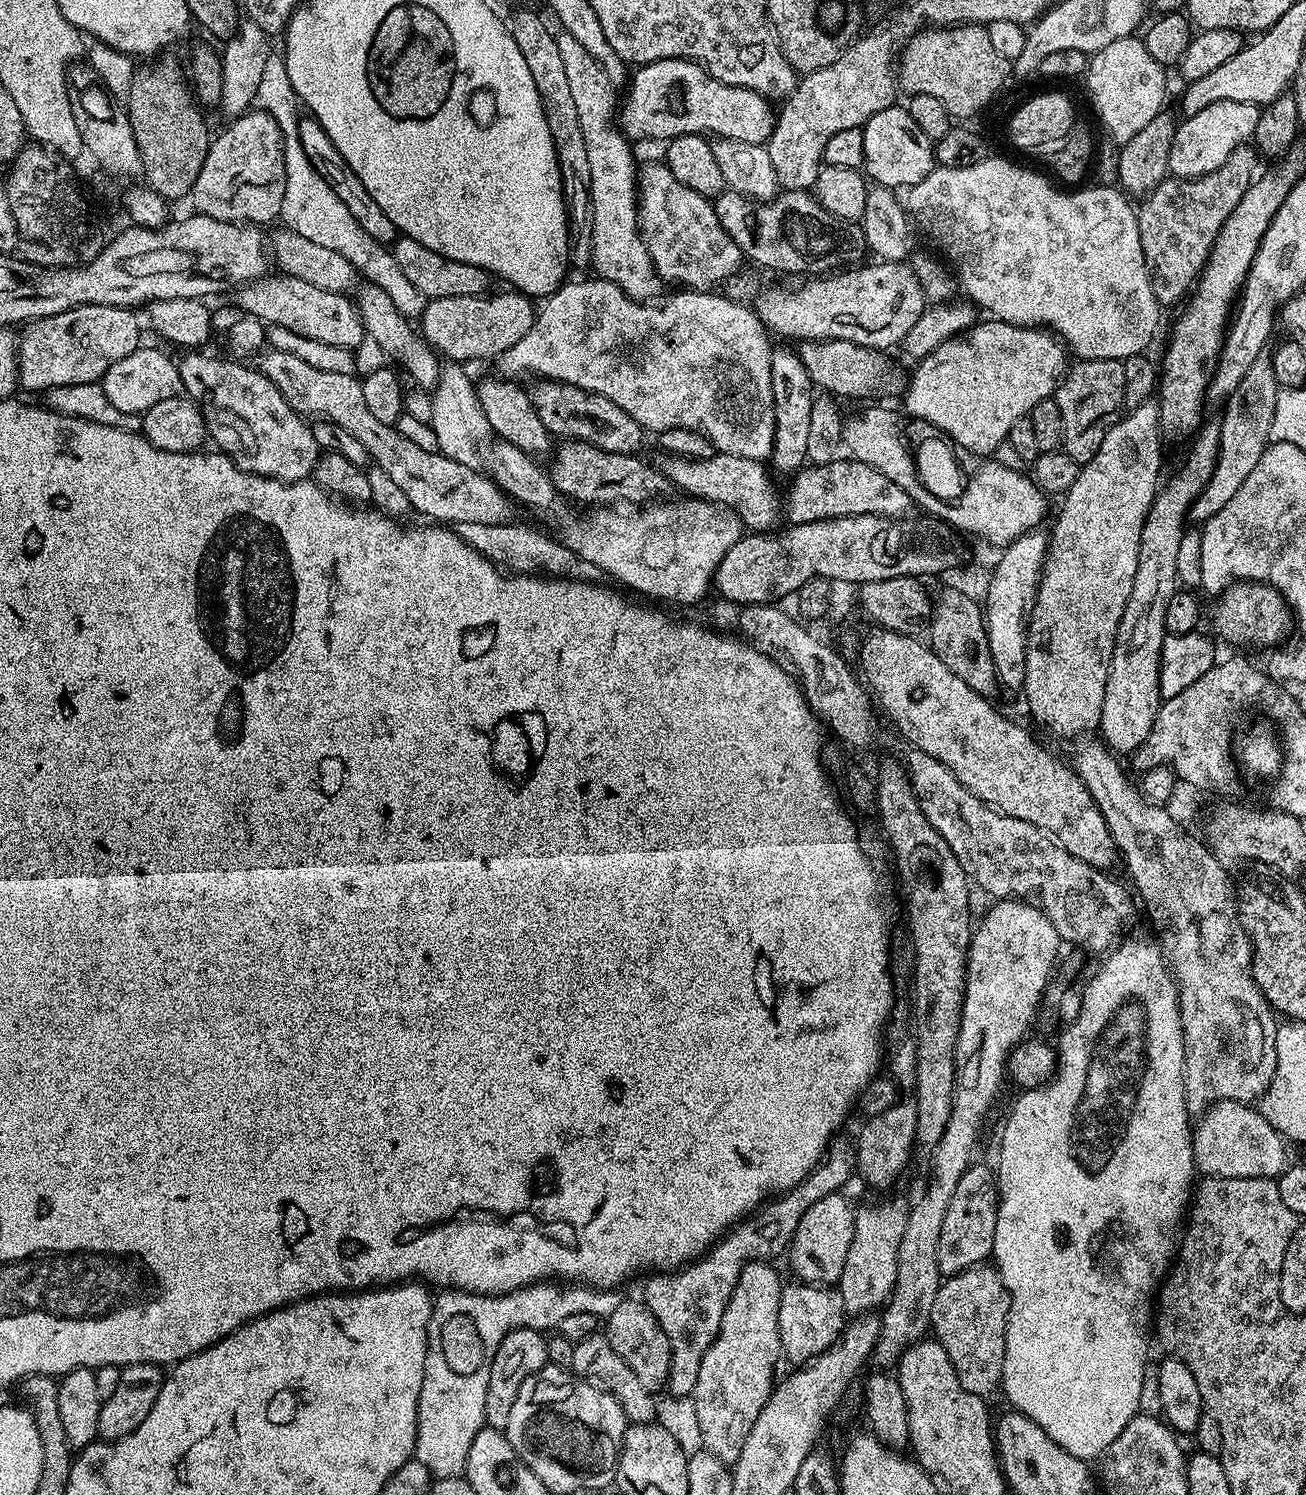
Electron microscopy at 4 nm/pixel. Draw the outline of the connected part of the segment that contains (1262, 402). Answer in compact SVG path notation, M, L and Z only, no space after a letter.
M1261 354L1254 358L1254 366L1250 366L1246 378L1242 378L1234 394L1228 396L1223 405L1224 418L1218 426L1220 446L1214 474L1210 482L1206 482L1206 490L1202 490L1202 494L1192 504L1190 516L1193 521L1203 522L1218 514L1230 502L1230 498L1238 494L1242 482L1246 482L1247 476L1254 471L1254 466L1258 466L1258 458L1262 458L1270 443L1271 426L1280 391L1278 378L1274 378L1271 355Z

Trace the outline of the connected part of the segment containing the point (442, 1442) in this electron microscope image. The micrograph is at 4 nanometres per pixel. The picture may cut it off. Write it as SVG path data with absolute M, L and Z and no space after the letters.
M541 1282L527 1284L513 1292L503 1292L500 1296L479 1296L477 1292L444 1290L432 1302L432 1317L428 1320L428 1349L426 1366L422 1378L422 1390L418 1398L418 1418L416 1419L416 1450L414 1458L426 1466L433 1477L464 1476L466 1458L470 1445L485 1427L486 1390L490 1386L490 1370L502 1338L513 1328L534 1328L544 1334L559 1329L560 1323L573 1314L594 1314L607 1318L614 1314L622 1296L610 1288L593 1288L575 1282Z

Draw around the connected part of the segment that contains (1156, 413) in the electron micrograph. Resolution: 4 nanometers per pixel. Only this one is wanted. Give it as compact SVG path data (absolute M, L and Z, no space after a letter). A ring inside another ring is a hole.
M1153 398L1142 402L1137 408L1121 415L1120 420L1102 438L1102 446L1080 469L1078 478L1074 478L1074 486L1062 497L1064 505L1060 508L1060 517L1056 526L1050 531L1048 559L1044 562L1044 571L1040 574L1040 584L1036 588L1036 601L1032 604L1028 614L1026 631L1028 633L1028 650L1024 654L1024 686L1022 695L1028 699L1028 712L1052 736L1061 736L1068 740L1071 736L1080 736L1083 732L1095 733L1102 718L1102 698L1106 698L1106 682L1110 674L1110 658L1114 658L1114 642L1118 634L1118 622L1122 622L1122 612L1126 610L1126 602L1130 602L1130 590L1134 590L1134 574L1138 574L1138 550L1142 538L1142 526L1146 522L1152 503L1156 501L1156 494L1161 487L1160 480L1160 440L1162 429L1160 426L1160 402Z

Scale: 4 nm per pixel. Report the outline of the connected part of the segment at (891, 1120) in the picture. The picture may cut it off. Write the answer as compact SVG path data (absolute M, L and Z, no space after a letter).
M904 1098L897 1099L896 1104L894 1106L890 1106L886 1110L882 1110L876 1116L867 1117L863 1121L865 1124L860 1128L860 1137L857 1140L854 1140L854 1164L858 1169L858 1176L861 1176L862 1179L865 1180L866 1183L869 1184L872 1188L888 1188L892 1183L895 1182L896 1179L899 1178L900 1175L904 1172L904 1167L908 1164L908 1159L912 1156L912 1148L914 1152L914 1145L916 1144L916 1127L918 1126L918 1114L916 1113L916 1101L915 1099L908 1098L908 1100L904 1100Z

